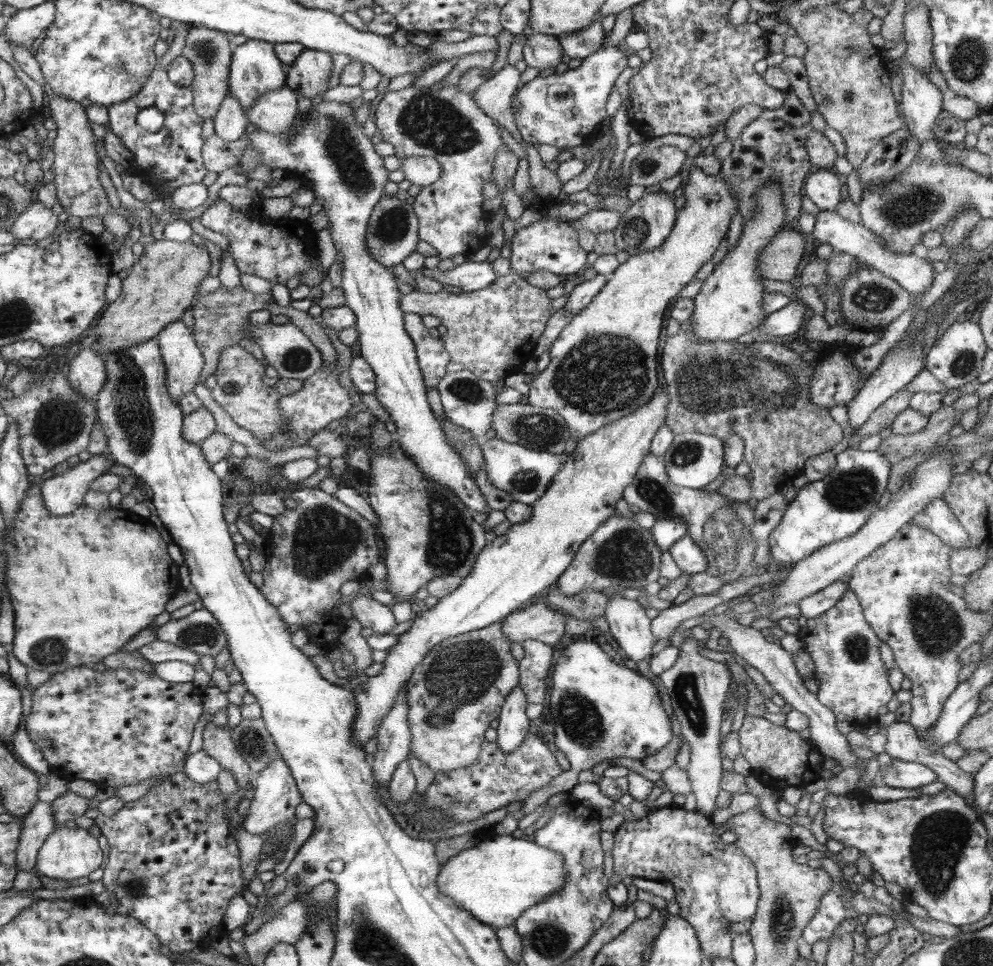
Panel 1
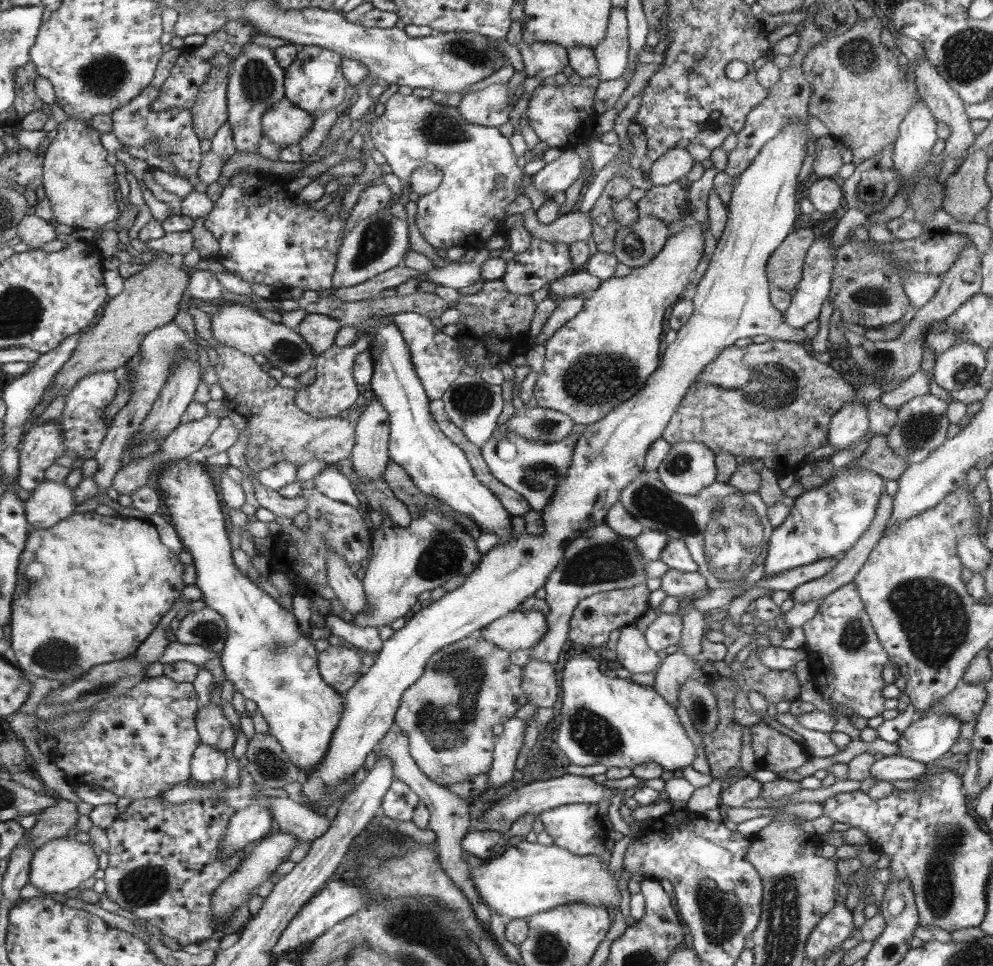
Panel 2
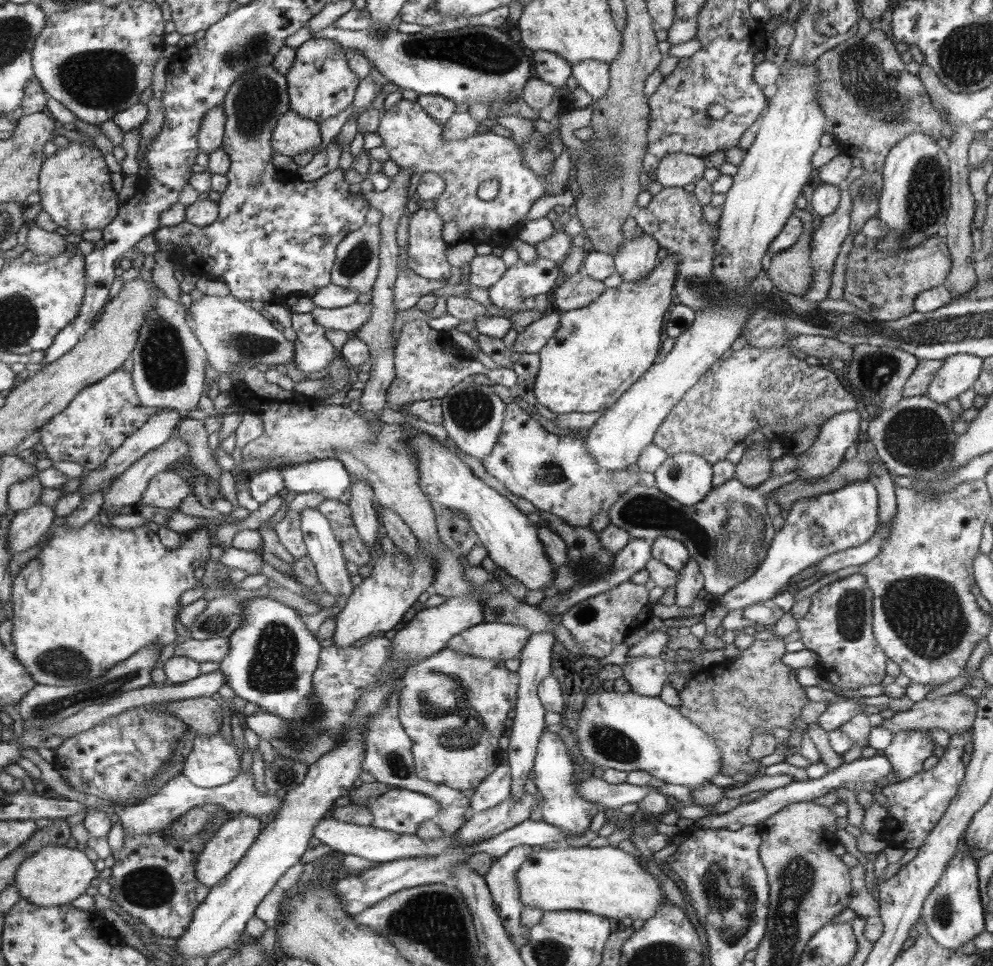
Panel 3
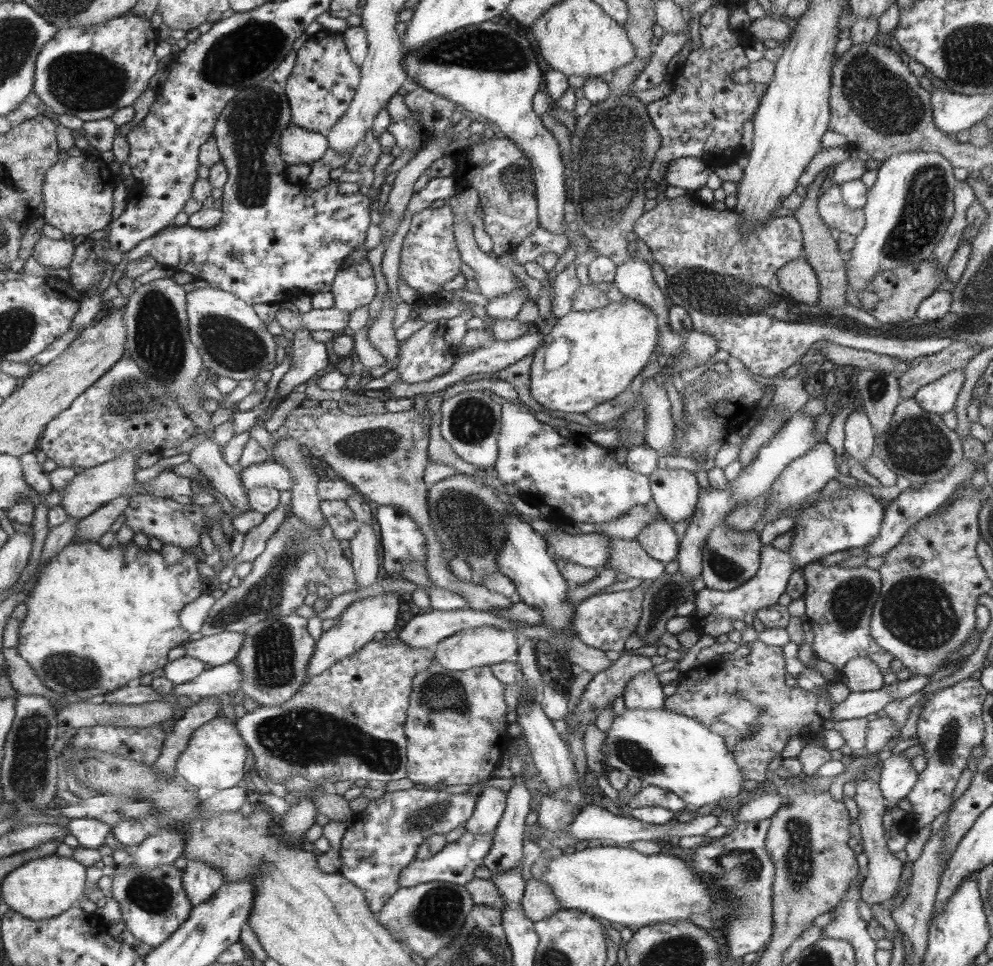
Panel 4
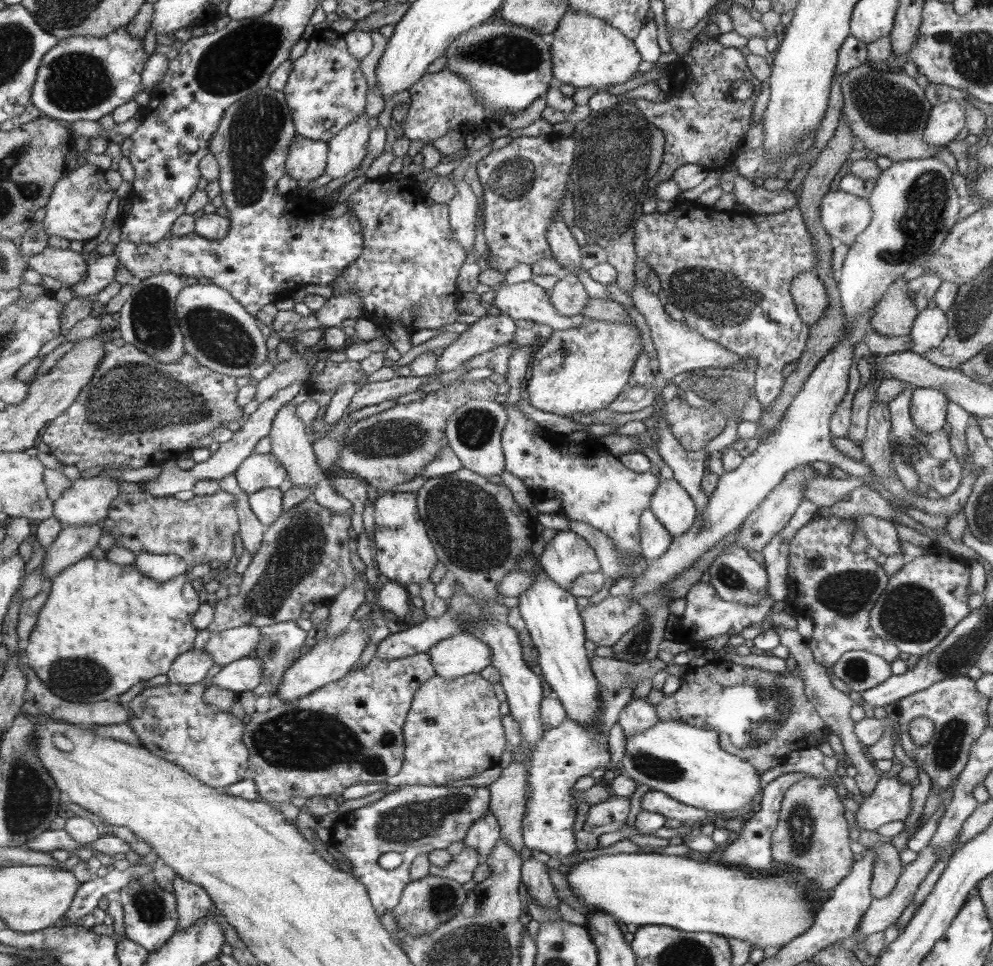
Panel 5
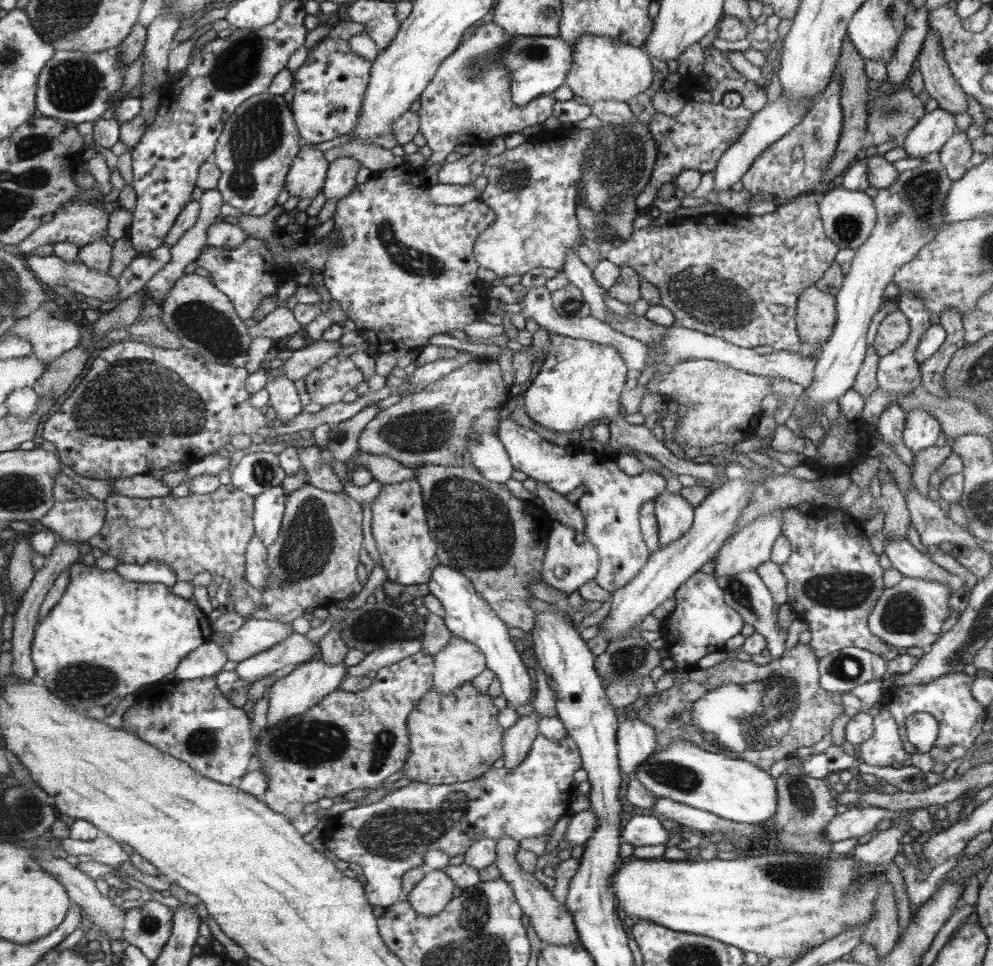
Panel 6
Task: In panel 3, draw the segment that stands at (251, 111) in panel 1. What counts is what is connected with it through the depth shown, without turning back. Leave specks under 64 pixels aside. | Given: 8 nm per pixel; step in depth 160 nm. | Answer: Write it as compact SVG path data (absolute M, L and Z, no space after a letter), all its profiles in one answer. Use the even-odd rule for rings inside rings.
M292 109L279 118L273 130L273 149L284 156L296 156L320 144L322 138L318 124Z

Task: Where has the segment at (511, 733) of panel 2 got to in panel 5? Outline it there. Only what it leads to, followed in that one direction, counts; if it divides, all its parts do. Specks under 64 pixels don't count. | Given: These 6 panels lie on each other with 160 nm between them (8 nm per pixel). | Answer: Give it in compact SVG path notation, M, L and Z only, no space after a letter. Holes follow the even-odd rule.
M488 812L484 818L475 822L464 837L465 846L471 846L477 850L480 858L490 856L492 849L501 838L500 825L496 817Z

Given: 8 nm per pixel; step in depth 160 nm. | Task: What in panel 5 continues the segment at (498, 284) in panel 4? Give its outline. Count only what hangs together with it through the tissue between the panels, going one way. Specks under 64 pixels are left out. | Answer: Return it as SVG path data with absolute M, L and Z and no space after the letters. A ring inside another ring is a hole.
M452 174L446 177L451 177L451 181L456 187L456 195L448 203L449 222L452 224L453 234L463 244L467 252L472 252L476 257L479 257L480 255L473 247L474 228L476 228L474 224L476 224L476 213L479 207L476 194L462 177ZM531 280L515 285L504 285L496 291L493 305L512 320L533 320L537 325L546 324L552 330L577 328L587 321L582 314L563 317L549 299L549 291Z

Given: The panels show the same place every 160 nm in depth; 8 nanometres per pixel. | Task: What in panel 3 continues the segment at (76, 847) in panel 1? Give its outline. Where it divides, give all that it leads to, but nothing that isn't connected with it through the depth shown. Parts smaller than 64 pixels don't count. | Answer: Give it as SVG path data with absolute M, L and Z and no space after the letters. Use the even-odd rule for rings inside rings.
M46 846L28 857L20 866L16 885L20 897L28 903L38 907L62 906L69 905L72 900L82 896L95 878L94 862L84 852L64 846Z

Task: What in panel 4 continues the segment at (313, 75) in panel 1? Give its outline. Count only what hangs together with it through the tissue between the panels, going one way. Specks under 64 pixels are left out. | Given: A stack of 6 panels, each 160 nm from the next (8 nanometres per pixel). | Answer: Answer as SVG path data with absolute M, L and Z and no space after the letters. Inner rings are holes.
M322 28L298 50L294 69L284 86L292 110L292 124L329 134L330 129L345 116L360 82L361 68L349 55L344 35Z

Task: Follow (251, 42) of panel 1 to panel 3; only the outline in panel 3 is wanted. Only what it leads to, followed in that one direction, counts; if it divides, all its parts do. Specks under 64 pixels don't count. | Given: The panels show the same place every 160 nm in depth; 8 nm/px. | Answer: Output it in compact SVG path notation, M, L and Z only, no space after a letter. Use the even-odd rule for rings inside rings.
M271 65L258 67L254 71L247 72L235 80L235 83L230 87L229 93L225 96L225 100L222 101L221 107L224 109L226 117L223 149L231 160L229 171L225 174L228 178L228 184L226 190L222 192L220 201L217 203L219 207L218 218L210 223L208 226L199 227L188 221L175 224L174 226L162 226L160 229L153 232L154 240L158 244L161 242L171 242L174 246L177 246L176 252L171 255L171 259L177 262L177 267L183 268L192 274L196 274L199 278L206 278L208 280L220 280L226 283L226 286L230 289L230 295L235 296L242 301L250 303L252 300L260 300L262 302L281 303L286 300L287 296L294 294L299 297L312 297L317 293L318 289L324 289L332 281L332 270L336 264L337 249L340 247L340 243L355 230L361 228L366 222L366 212L370 210L370 204L364 193L352 194L350 192L350 184L344 181L343 169L336 169L328 174L325 174L322 178L314 181L314 190L296 190L293 185L289 185L289 180L278 179L278 169L274 167L272 163L273 149L273 130L279 121L279 118L286 114L291 108L289 105L289 93L288 93L288 80L281 72L276 71Z

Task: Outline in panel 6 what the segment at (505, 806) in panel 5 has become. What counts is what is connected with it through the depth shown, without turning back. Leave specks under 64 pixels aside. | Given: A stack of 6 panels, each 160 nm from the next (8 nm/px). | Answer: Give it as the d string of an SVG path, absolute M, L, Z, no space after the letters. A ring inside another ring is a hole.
M536 711L528 716L518 717L515 724L506 728L505 766L507 769L516 769L529 756L533 742L540 734L541 715ZM504 836L497 841L495 865L500 870L500 876L510 884L517 896L517 902L521 904L525 911L528 922L534 927L538 938L544 945L570 946L578 943L577 928L574 925L571 913L566 909L562 902L556 901L552 892L538 881L534 874L526 872L517 861L517 850L520 849L520 843L517 839Z

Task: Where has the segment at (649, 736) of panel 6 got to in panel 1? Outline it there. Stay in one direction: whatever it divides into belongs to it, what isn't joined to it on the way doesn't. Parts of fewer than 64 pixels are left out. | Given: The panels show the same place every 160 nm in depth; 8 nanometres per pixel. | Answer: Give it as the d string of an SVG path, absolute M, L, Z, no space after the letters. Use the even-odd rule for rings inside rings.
M622 595L608 596L604 618L608 621L610 634L615 638L626 656L634 662L642 662L652 656L653 632L650 632L650 618L646 609Z

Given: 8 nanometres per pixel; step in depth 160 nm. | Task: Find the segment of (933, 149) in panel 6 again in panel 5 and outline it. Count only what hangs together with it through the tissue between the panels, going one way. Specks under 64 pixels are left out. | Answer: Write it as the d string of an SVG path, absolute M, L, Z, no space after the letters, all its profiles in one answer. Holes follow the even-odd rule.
M950 99L946 103L935 105L926 122L925 141L940 146L954 140L966 126L965 114L966 111L959 99Z

